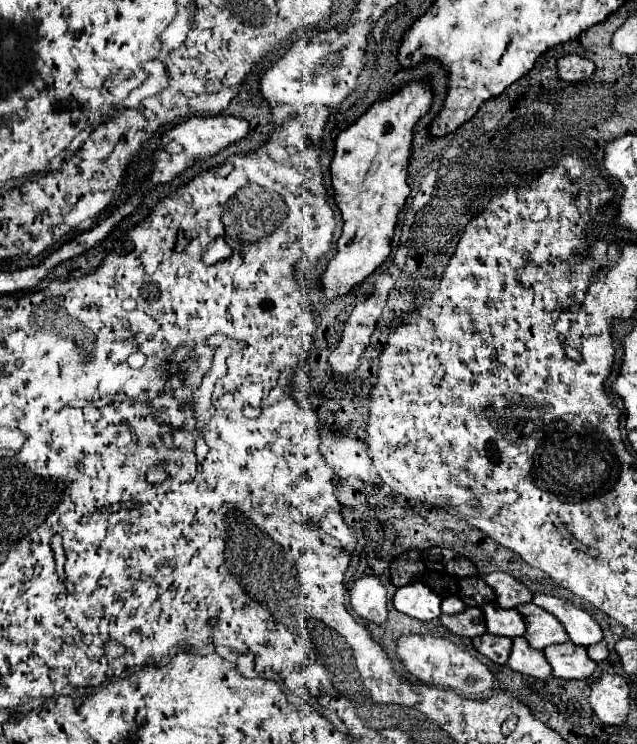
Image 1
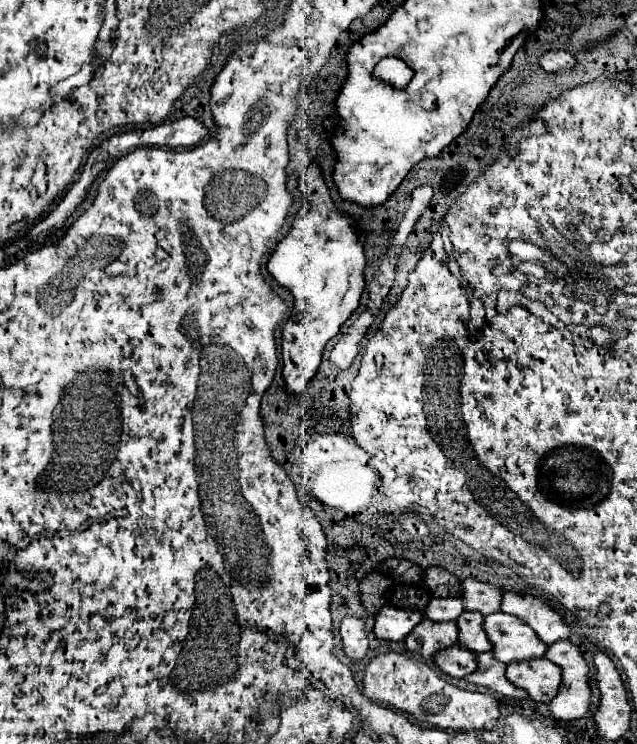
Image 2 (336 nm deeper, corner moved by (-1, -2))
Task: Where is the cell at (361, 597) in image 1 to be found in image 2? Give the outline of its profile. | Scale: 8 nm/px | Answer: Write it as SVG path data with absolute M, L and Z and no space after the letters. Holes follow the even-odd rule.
M353 616L343 618L339 634L341 634L341 642L343 642L343 652L351 660L361 660L367 654L369 640L367 640L361 618L353 618Z

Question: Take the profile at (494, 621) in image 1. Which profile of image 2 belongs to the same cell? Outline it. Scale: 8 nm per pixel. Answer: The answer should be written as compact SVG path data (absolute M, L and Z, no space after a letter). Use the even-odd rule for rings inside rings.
M463 612L457 618L457 628L459 628L459 644L465 646L471 652L489 652L491 642L487 640L487 634L483 632L483 616L479 612Z

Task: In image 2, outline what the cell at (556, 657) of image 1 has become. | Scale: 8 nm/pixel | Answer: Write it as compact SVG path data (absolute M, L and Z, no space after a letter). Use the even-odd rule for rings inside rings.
M543 658L511 662L511 664L507 664L505 676L517 688L527 690L527 694L533 702L543 702L543 704L547 704L549 700L553 700L557 696L559 684L561 684L559 666L555 666Z

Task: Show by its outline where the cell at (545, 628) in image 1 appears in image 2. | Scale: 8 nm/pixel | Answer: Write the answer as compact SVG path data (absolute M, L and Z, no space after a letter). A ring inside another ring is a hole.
M503 612L489 614L483 628L493 644L493 658L503 664L541 658L547 650L539 636L535 636L535 632L515 616Z

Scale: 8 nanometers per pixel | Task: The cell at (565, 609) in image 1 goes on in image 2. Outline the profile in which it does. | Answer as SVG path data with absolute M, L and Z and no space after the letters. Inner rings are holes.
M503 592L501 612L523 620L527 626L535 630L535 634L545 644L553 644L569 636L569 626L541 598L535 598L529 594L517 594L517 592Z

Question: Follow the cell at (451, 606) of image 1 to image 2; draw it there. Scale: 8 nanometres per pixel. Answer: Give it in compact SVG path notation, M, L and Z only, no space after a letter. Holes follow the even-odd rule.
M433 598L425 608L425 616L429 620L437 620L437 622L441 622L441 620L453 622L461 616L463 610L465 608L459 598Z

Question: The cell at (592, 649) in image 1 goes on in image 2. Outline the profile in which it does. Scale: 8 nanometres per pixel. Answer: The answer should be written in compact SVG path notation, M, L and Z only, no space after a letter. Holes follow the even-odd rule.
M559 640L545 650L545 658L561 668L561 686L549 702L551 718L577 720L589 712L591 688L587 680L587 662L577 646L569 640Z

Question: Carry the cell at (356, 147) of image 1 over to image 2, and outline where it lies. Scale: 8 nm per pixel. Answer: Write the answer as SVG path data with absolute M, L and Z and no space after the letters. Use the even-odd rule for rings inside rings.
M311 164L303 172L299 190L303 192L303 196L309 204L309 212L299 210L287 236L281 242L277 242L273 254L267 260L267 274L273 276L279 286L287 288L293 294L293 318L289 318L281 330L283 360L285 360L283 362L285 364L283 378L285 378L285 388L291 394L303 394L307 390L309 382L313 380L313 376L321 364L321 356L323 356L323 348L325 348L327 340L331 340L339 332L343 322L355 312L355 308L359 306L361 292L365 288L363 238L357 236L353 220L335 208L317 164Z

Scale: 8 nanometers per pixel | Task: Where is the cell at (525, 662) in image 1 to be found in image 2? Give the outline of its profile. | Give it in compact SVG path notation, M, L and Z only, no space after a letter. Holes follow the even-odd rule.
M483 652L477 654L477 668L473 674L469 674L465 678L467 682L475 684L475 686L483 686L489 688L497 694L503 694L507 698L515 698L515 700L523 700L527 698L527 692L521 688L515 688L507 678L505 678L505 664L497 662L491 652Z

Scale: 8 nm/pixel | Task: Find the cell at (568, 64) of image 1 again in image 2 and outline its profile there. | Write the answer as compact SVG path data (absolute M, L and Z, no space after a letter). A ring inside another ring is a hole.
M549 50L539 58L539 66L545 72L557 72L557 70L571 70L575 66L575 58L573 54L565 52L565 50Z

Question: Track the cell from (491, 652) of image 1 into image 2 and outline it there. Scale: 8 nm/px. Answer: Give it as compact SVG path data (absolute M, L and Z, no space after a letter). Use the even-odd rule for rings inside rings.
M453 644L451 648L443 648L439 650L431 662L443 670L445 674L449 676L455 676L455 678L465 678L467 674L475 672L477 668L477 662L475 662L475 654L473 652L467 652L467 648L459 646L459 644Z

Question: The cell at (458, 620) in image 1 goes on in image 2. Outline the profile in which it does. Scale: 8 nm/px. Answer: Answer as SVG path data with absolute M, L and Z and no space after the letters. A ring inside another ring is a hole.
M423 618L421 624L417 624L403 642L409 652L429 660L441 648L457 644L457 626L455 622L433 622Z

